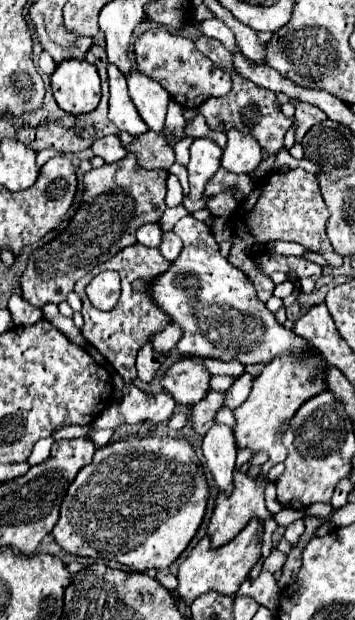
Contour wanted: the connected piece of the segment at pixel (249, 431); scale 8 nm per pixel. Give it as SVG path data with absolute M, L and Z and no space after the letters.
M279 356L277 360L271 360L263 372L253 380L253 390L247 396L247 400L233 410L235 416L235 426L233 426L233 436L237 440L237 448L249 448L251 452L267 452L271 464L279 464L285 460L285 448L281 444L281 432L289 426L289 420L297 412L297 408L309 400L309 396L315 396L317 392L325 390L325 364L319 358L309 358L309 360L293 360L293 356Z

